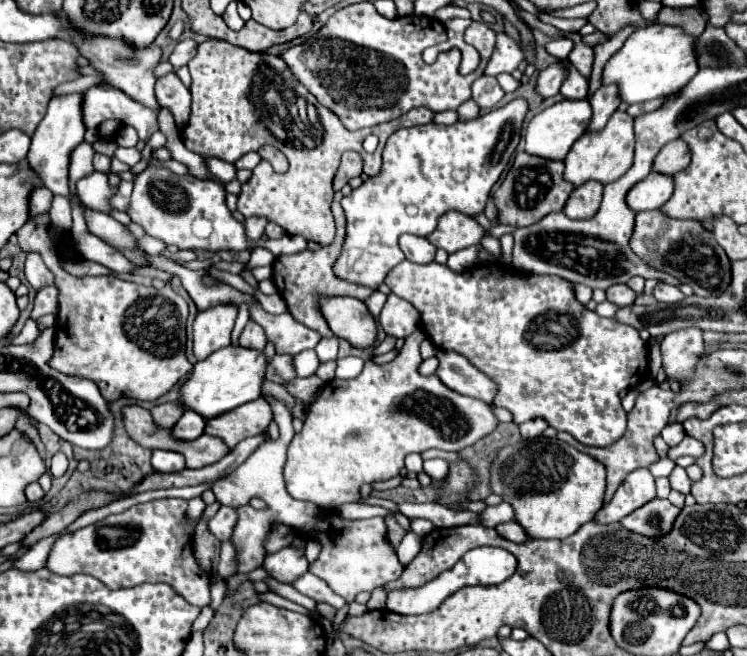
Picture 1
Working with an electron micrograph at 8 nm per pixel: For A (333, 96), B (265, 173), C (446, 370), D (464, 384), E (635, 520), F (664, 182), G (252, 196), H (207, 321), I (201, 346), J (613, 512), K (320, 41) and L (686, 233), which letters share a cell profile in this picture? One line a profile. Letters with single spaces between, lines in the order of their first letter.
A K
B G
C D
E
F
H I
J
L

